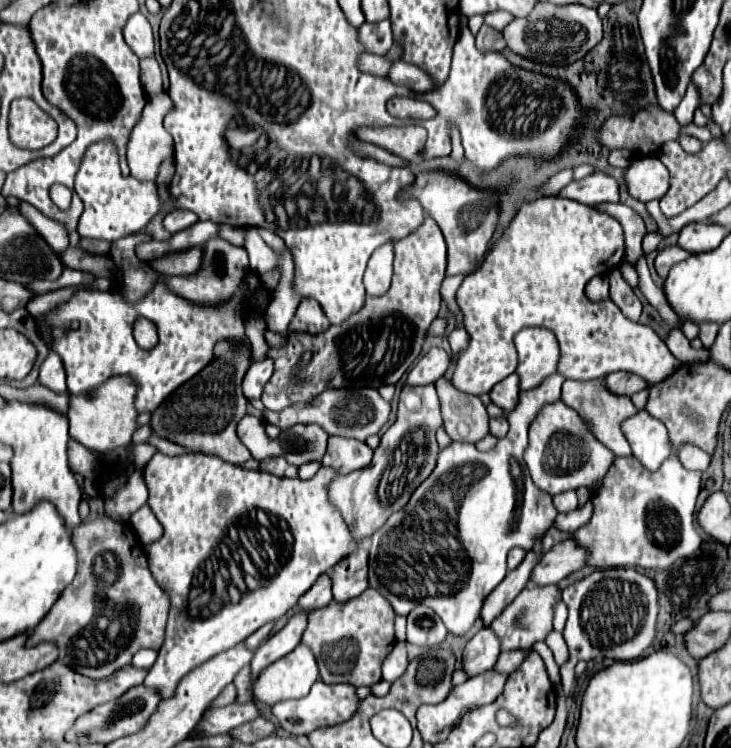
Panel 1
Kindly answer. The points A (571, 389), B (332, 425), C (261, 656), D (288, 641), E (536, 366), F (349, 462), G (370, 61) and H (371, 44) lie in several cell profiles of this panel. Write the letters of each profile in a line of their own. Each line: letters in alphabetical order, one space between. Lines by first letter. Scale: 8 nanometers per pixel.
A
B
C D
E
F
G
H

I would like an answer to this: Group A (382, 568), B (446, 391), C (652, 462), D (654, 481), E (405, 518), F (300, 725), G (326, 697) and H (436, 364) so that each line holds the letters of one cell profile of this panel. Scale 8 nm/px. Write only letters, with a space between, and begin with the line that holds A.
A E
B
C
D
F G
H

